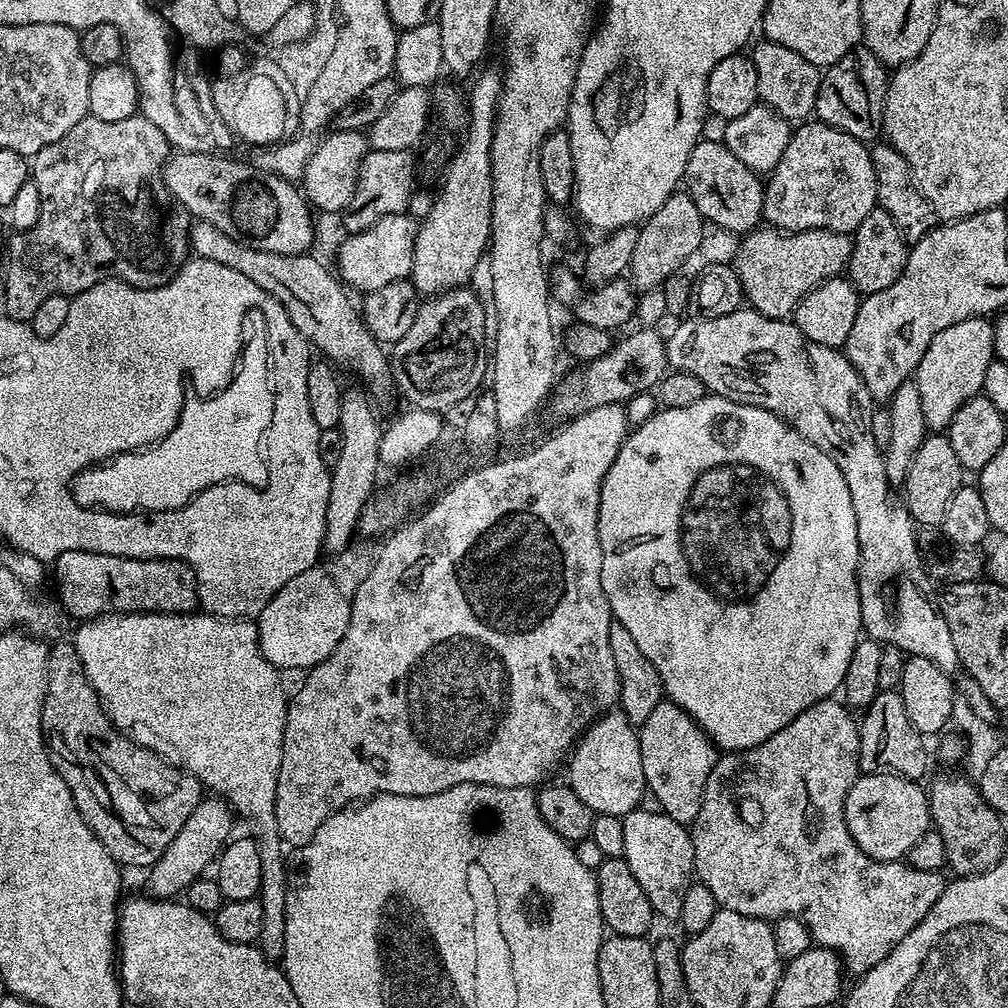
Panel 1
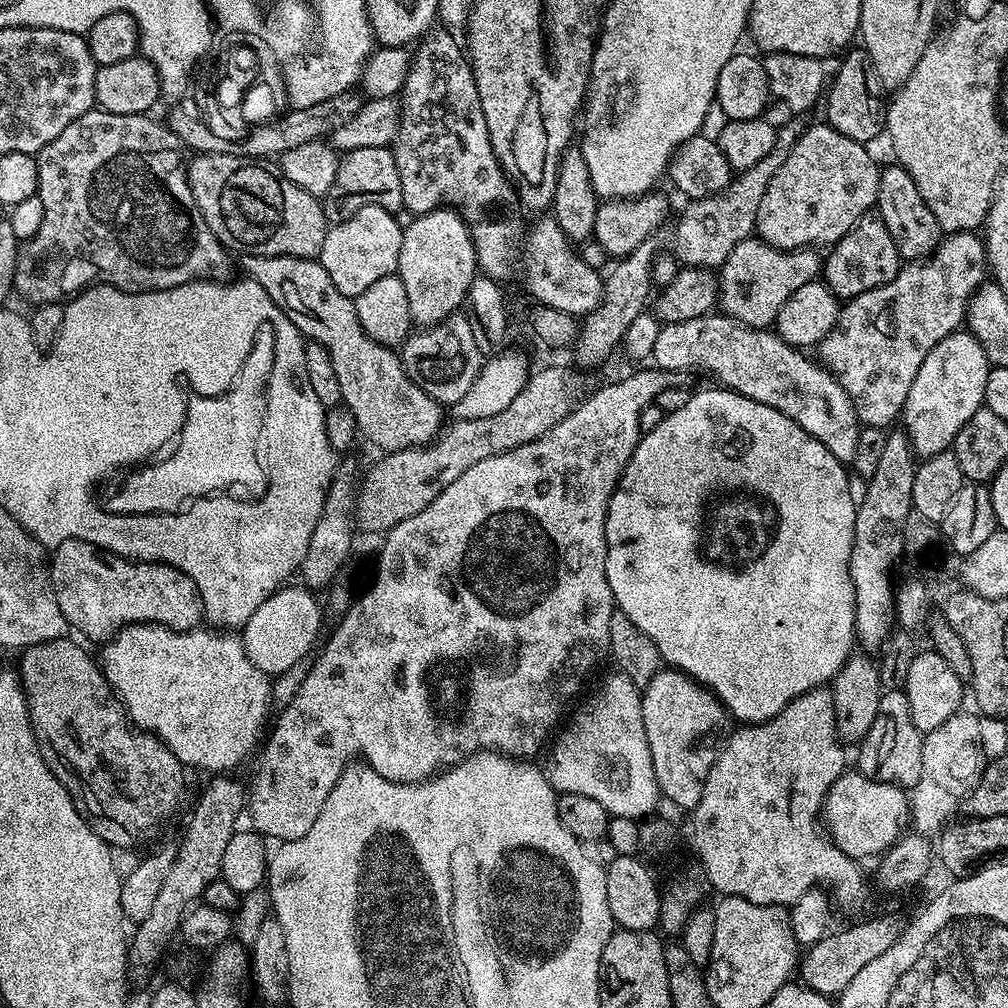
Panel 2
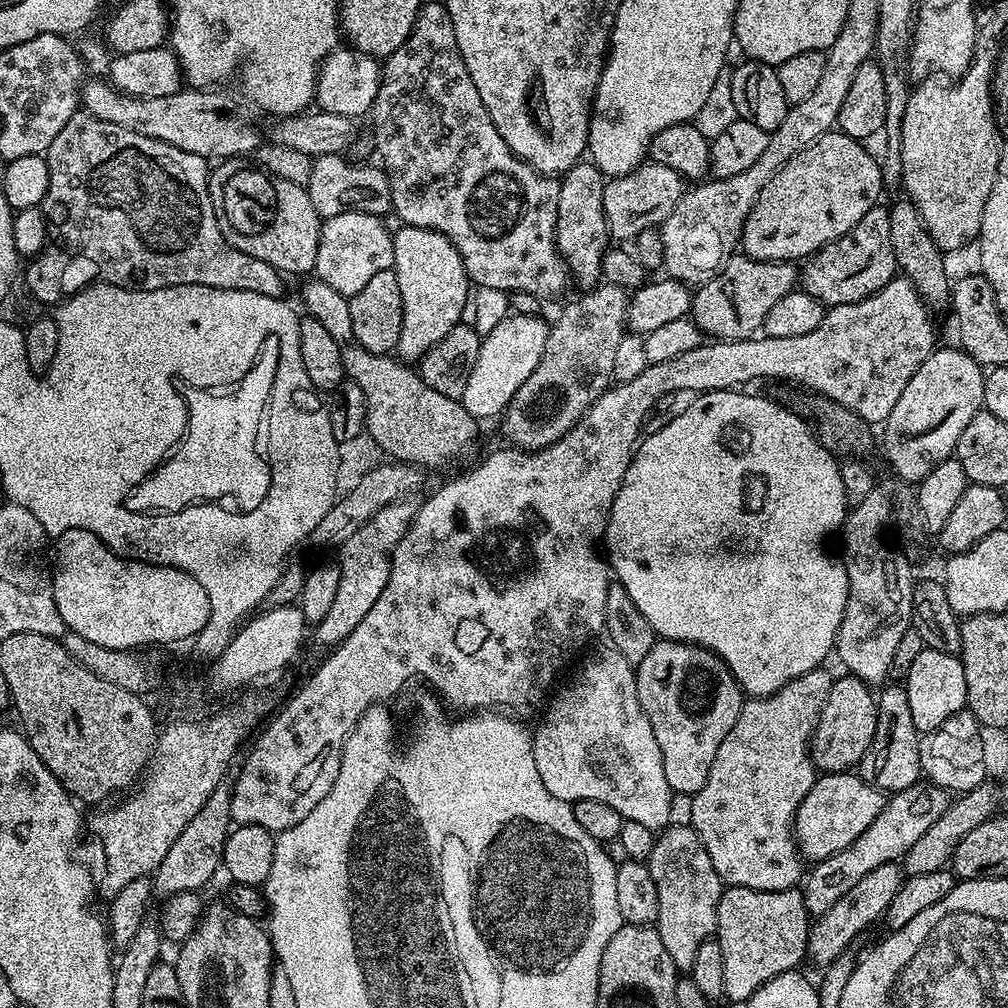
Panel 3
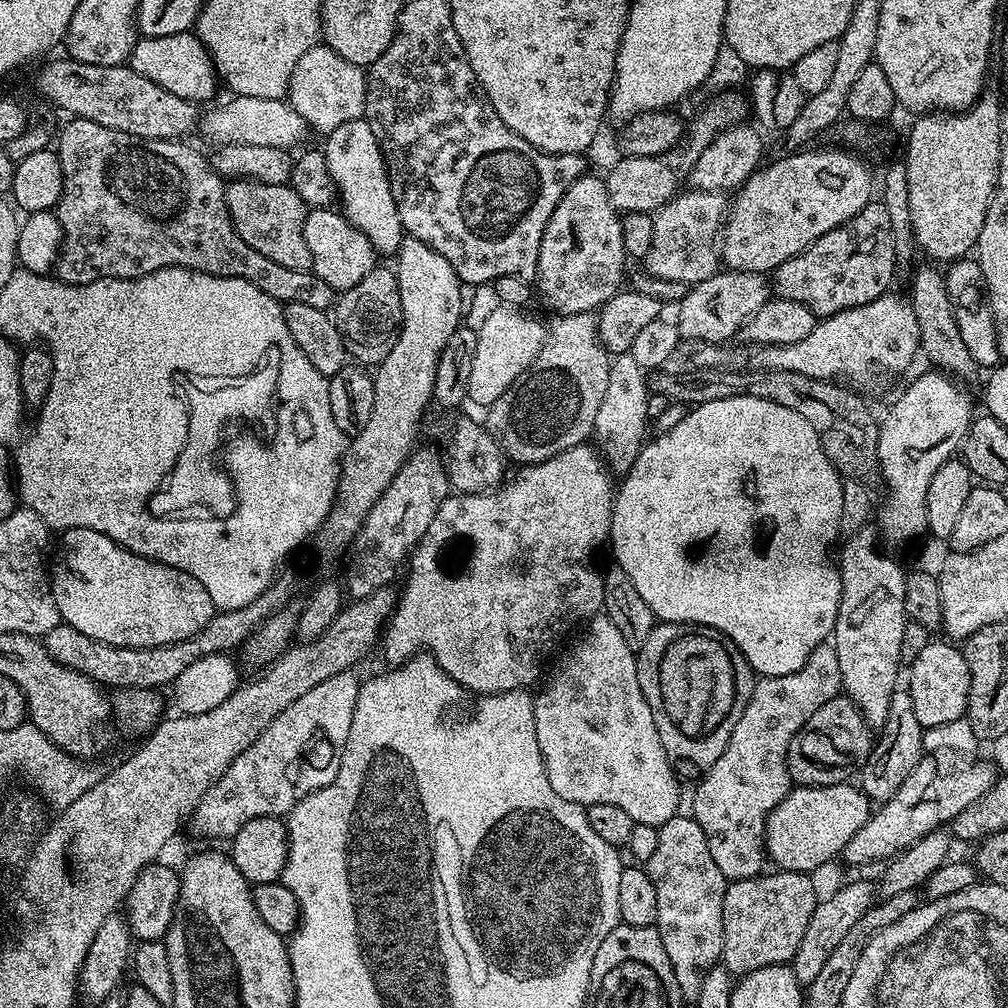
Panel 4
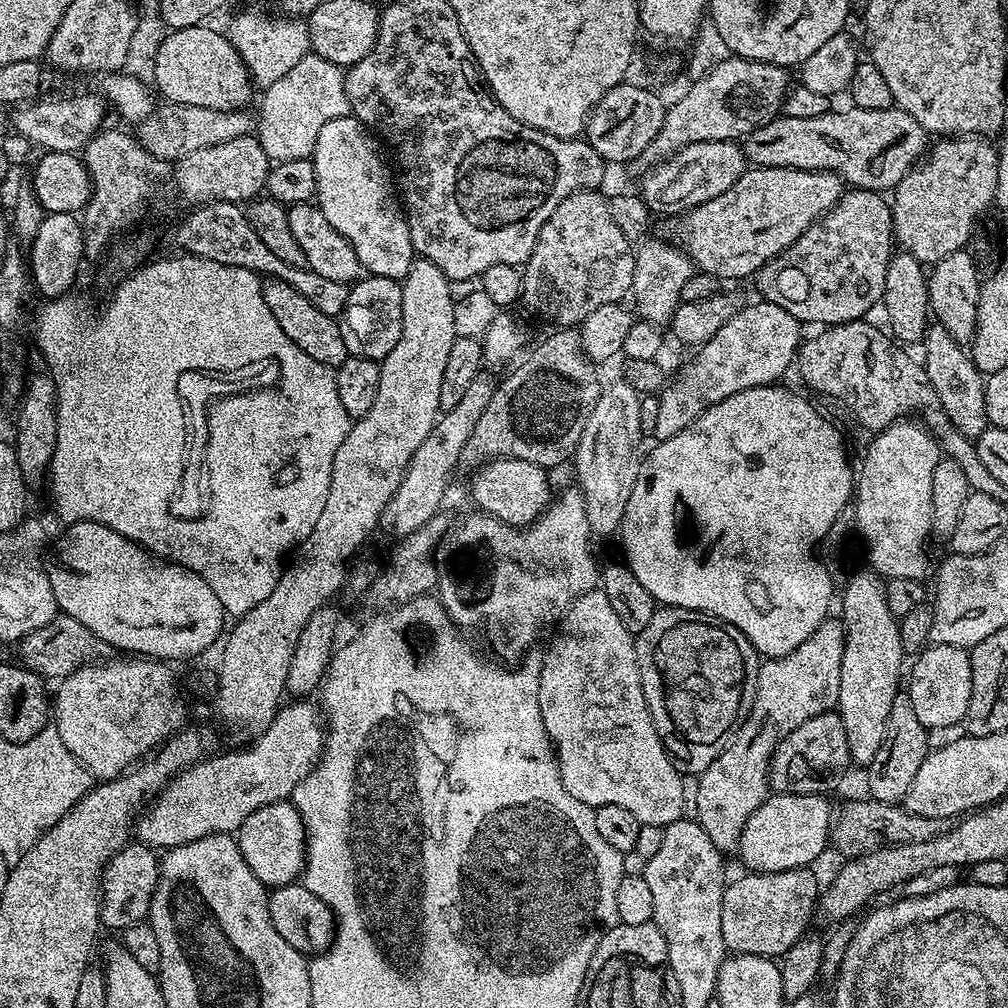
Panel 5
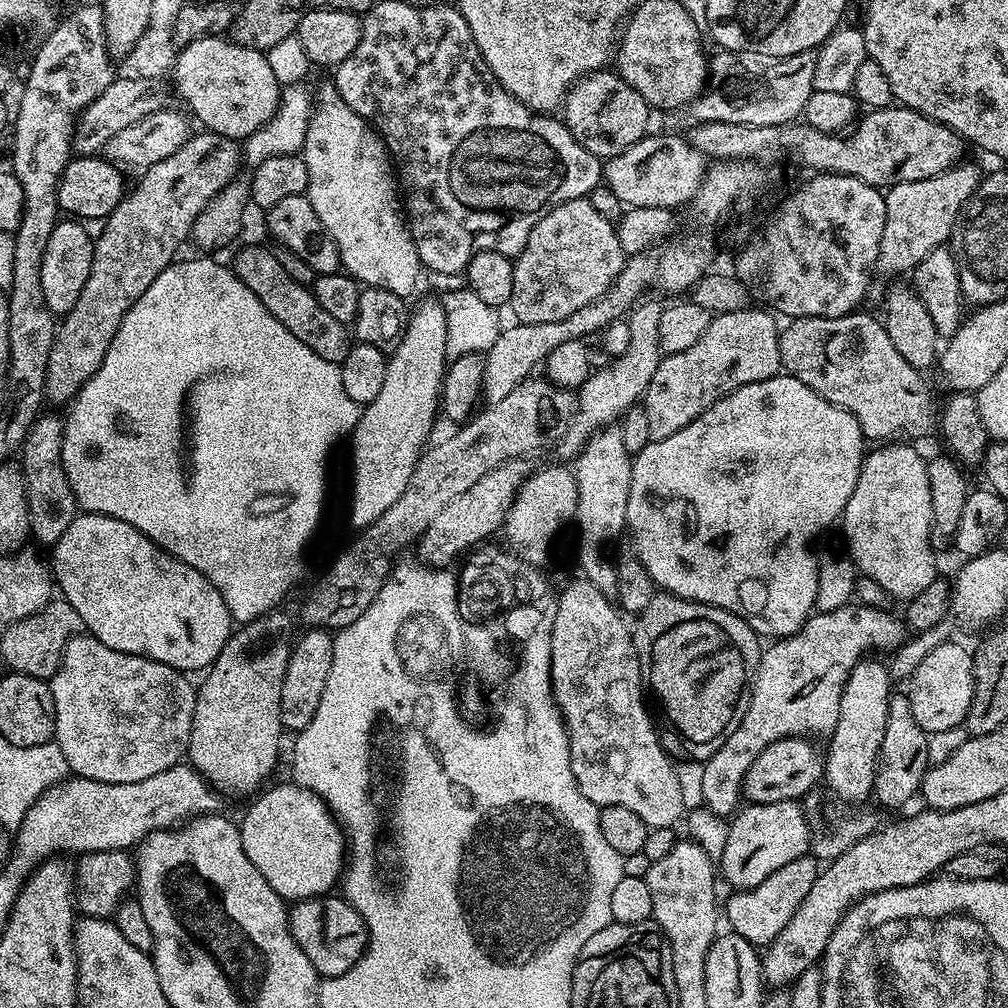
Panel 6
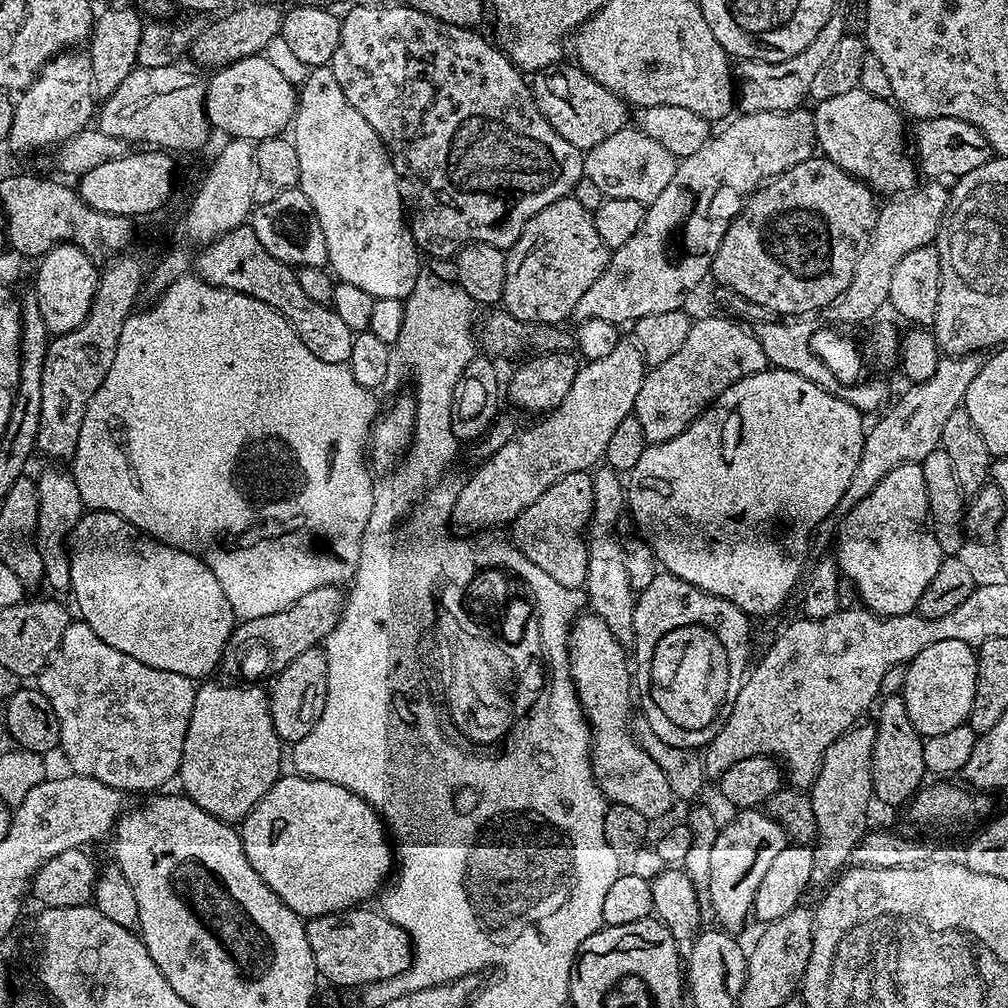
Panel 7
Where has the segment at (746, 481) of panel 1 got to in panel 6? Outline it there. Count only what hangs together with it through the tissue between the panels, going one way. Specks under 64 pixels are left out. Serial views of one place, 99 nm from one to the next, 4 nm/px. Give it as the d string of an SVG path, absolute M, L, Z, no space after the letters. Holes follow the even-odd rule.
M781 374L763 380L750 382L721 400L716 400L702 415L694 418L690 426L678 430L678 434L670 434L670 438L653 440L635 453L630 474L630 502L626 502L627 535L632 535L634 555L646 566L646 574L655 582L657 589L669 596L681 596L684 600L693 600L699 604L709 604L732 612L756 631L761 638L783 638L793 636L813 615L818 594L818 556L814 551L808 552L812 539L819 532L824 532L832 523L839 521L844 514L846 502L850 502L850 494L854 494L854 486L858 482L860 465L866 455L866 441L858 426L858 418L822 398L810 386L798 382L798 378Z

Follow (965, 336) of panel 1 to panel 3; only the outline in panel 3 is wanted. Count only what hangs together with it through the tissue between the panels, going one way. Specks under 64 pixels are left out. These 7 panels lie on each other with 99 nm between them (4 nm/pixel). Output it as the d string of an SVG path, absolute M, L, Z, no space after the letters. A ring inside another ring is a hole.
M937 347L918 366L914 378L902 390L902 398L890 410L884 431L884 452L904 482L918 482L955 453L962 430L984 408L985 369L980 367L963 348Z

